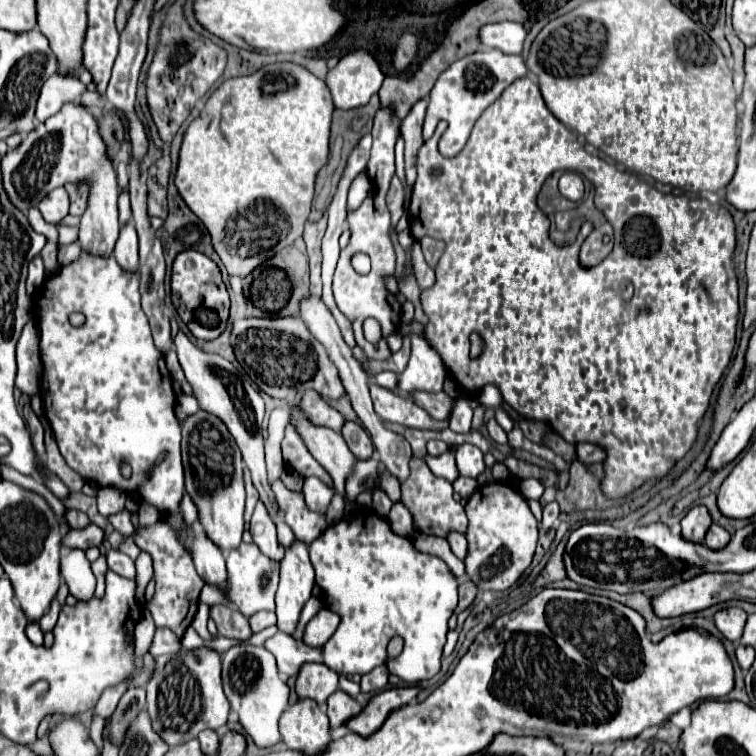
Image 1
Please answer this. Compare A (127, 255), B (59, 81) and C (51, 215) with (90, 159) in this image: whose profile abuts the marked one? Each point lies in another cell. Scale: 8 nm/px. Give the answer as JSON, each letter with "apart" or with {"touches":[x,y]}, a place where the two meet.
{"A":{"touches":[116,239]},"B":{"touches":[58,111]},"C":{"touches":[48,194]}}

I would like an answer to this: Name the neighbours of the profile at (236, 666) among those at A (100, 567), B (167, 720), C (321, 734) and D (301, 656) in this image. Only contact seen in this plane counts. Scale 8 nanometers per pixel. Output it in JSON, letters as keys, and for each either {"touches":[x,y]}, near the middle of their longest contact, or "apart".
{"A":"apart","B":{"touches":[222,683]},"C":{"touches":[278,725]},"D":{"touches":[275,662]}}

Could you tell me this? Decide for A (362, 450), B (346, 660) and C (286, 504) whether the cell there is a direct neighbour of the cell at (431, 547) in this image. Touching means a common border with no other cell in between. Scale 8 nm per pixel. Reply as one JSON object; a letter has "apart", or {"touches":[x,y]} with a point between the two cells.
{"A":"apart","B":{"touches":[436,556]},"C":"apart"}

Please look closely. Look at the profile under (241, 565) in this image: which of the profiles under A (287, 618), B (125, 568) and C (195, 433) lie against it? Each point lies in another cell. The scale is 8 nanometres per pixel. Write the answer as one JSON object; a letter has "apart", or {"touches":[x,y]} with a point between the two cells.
{"A":{"touches":[277,586]},"B":"apart","C":{"touches":[234,549]}}

